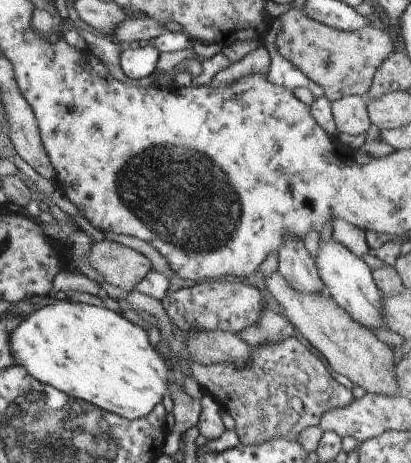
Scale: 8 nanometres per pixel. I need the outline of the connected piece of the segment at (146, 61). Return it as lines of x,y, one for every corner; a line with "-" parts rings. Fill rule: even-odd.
137,44
123,46
119,55
122,73
128,79
151,75
156,69
159,51
152,45
139,47

